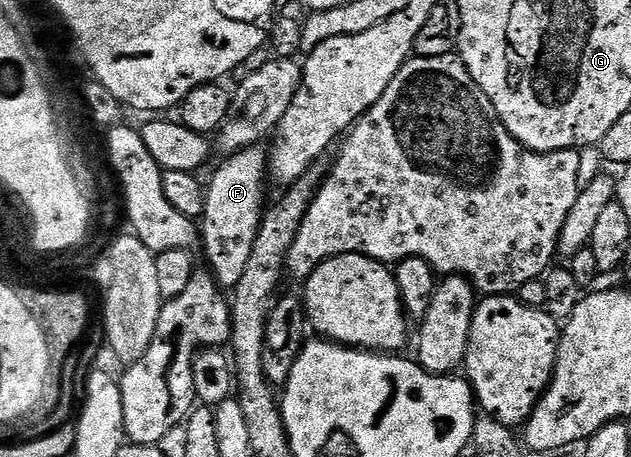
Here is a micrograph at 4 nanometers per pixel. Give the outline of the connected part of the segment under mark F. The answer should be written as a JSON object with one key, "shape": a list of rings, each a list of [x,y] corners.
{"shape":[[[255,145],[227,156],[222,162],[206,187],[207,201],[200,221],[200,239],[202,245],[204,241],[208,267],[217,284],[224,289],[233,289],[246,271],[263,221],[269,156],[263,146]]]}

